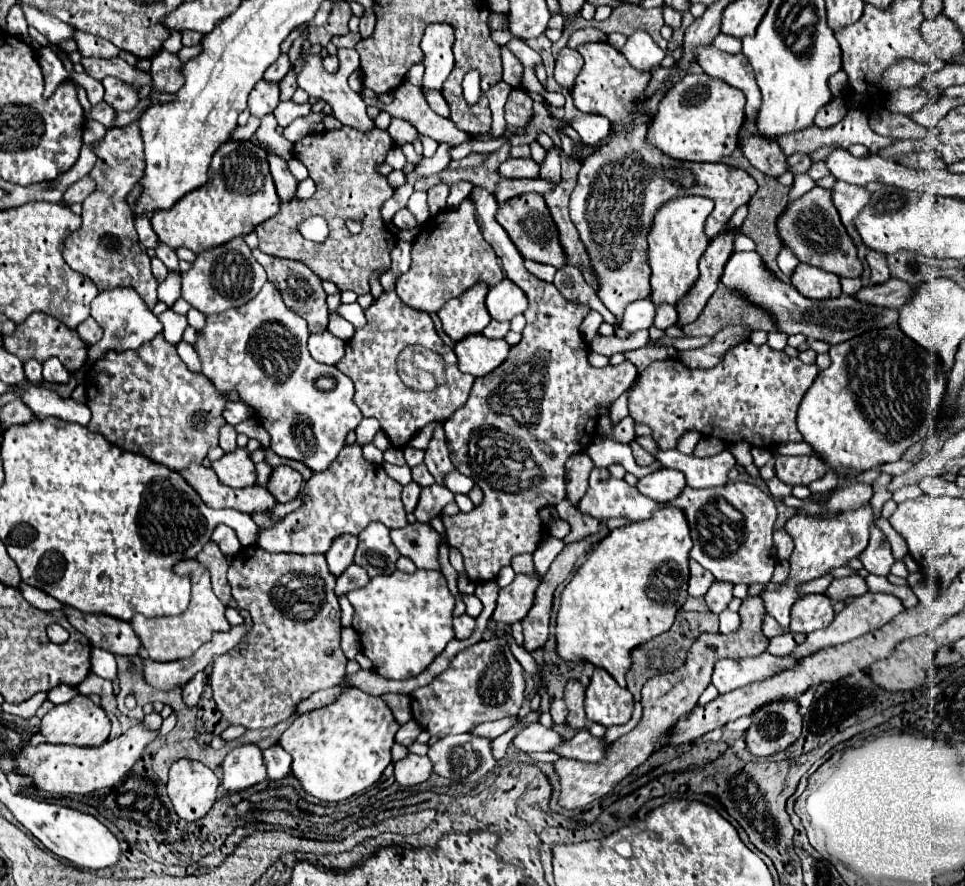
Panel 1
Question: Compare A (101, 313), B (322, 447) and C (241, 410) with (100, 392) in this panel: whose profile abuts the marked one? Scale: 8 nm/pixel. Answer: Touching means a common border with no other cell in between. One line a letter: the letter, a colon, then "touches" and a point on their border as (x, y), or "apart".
A: touches (125, 350)
B: touches (212, 383)
C: touches (222, 413)

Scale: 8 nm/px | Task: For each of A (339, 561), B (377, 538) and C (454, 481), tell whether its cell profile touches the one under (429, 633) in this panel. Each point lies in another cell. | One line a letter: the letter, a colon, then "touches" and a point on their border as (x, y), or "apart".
A: apart
B: touches (382, 574)
C: apart

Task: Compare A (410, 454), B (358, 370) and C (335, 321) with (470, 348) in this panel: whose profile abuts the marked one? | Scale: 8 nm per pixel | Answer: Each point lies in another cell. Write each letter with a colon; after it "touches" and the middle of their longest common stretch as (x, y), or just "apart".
A: apart
B: touches (459, 368)
C: apart

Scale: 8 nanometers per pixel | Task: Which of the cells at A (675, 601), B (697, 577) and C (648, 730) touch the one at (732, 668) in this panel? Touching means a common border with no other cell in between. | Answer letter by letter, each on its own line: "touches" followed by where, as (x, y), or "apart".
A: apart
B: apart
C: touches (733, 658)

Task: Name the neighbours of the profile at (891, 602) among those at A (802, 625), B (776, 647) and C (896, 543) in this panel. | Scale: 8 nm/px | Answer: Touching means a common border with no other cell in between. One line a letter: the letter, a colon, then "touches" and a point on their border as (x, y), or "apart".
A: touches (824, 627)
B: touches (798, 645)
C: apart

